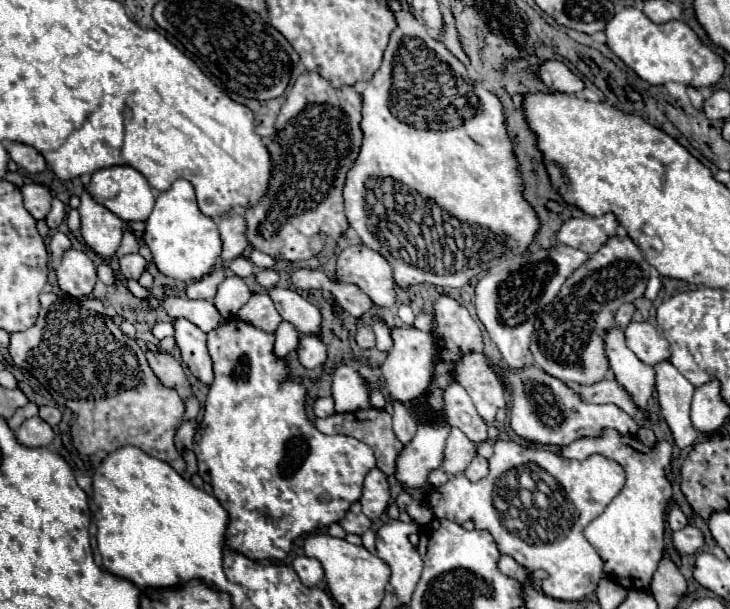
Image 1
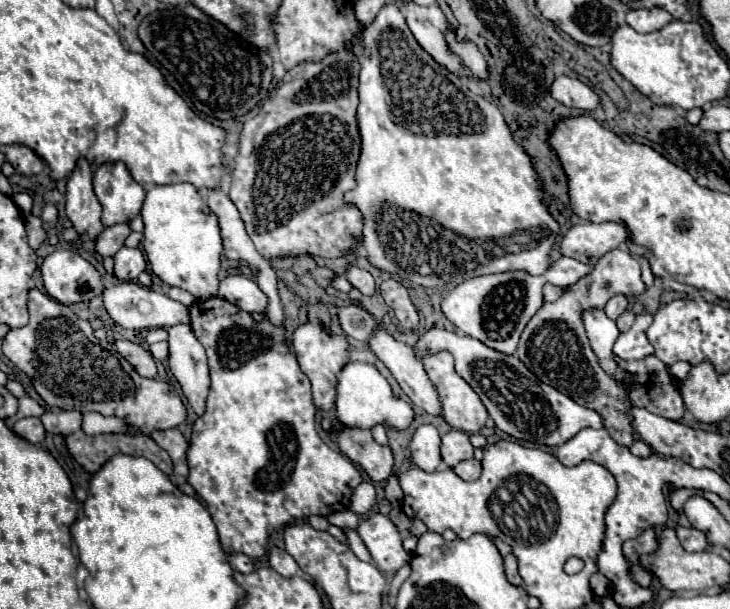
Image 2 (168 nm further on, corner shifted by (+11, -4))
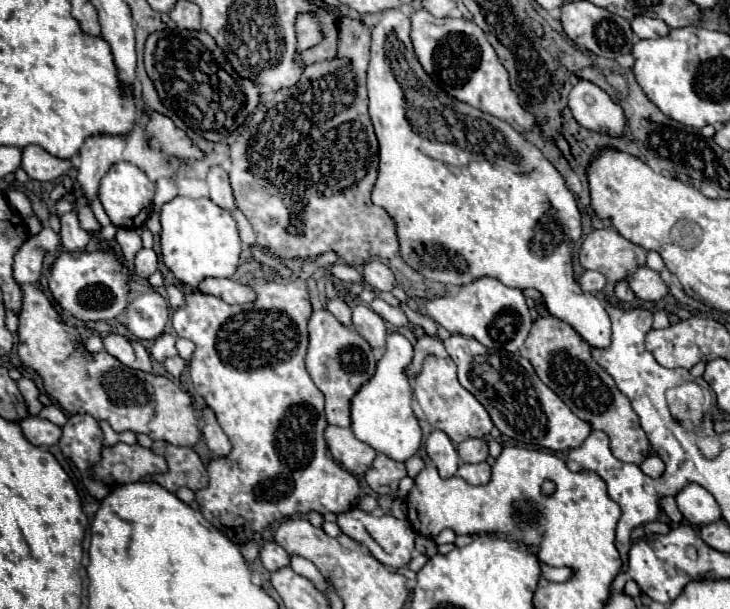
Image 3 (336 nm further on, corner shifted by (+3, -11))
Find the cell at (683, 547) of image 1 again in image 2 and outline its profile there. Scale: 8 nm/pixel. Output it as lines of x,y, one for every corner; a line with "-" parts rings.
677,528
677,538
681,542
681,546
687,552
703,552
703,550
711,550
711,544
707,542
707,536
697,530
697,528

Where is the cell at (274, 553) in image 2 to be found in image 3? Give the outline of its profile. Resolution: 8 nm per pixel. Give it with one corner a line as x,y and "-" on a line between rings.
269,541
261,547
261,563
267,571
279,571
283,567
289,567
289,555
283,547
279,547
275,541

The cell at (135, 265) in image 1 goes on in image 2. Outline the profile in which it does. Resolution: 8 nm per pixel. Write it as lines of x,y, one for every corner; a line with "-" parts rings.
123,246
113,258
115,258
115,276
119,280
137,280
137,276
147,268
145,256
139,248

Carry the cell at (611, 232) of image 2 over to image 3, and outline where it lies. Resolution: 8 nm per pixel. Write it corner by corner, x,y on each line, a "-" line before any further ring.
599,229
585,237
579,249
579,263
585,269
601,271
607,283
615,285
629,271
645,265
645,255
647,251
643,247
627,241
617,231

